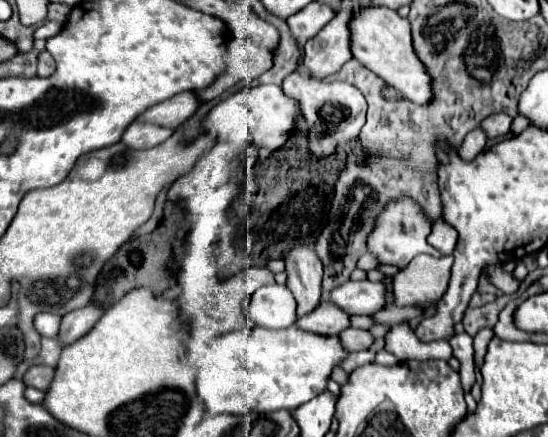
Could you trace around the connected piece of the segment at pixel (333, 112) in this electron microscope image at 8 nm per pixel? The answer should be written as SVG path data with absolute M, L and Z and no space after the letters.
M301 72L289 74L281 84L285 96L293 98L299 104L299 110L309 126L309 154L315 158L325 158L337 152L339 146L353 142L365 124L367 102L365 96L351 84L345 82L325 82L313 80Z

